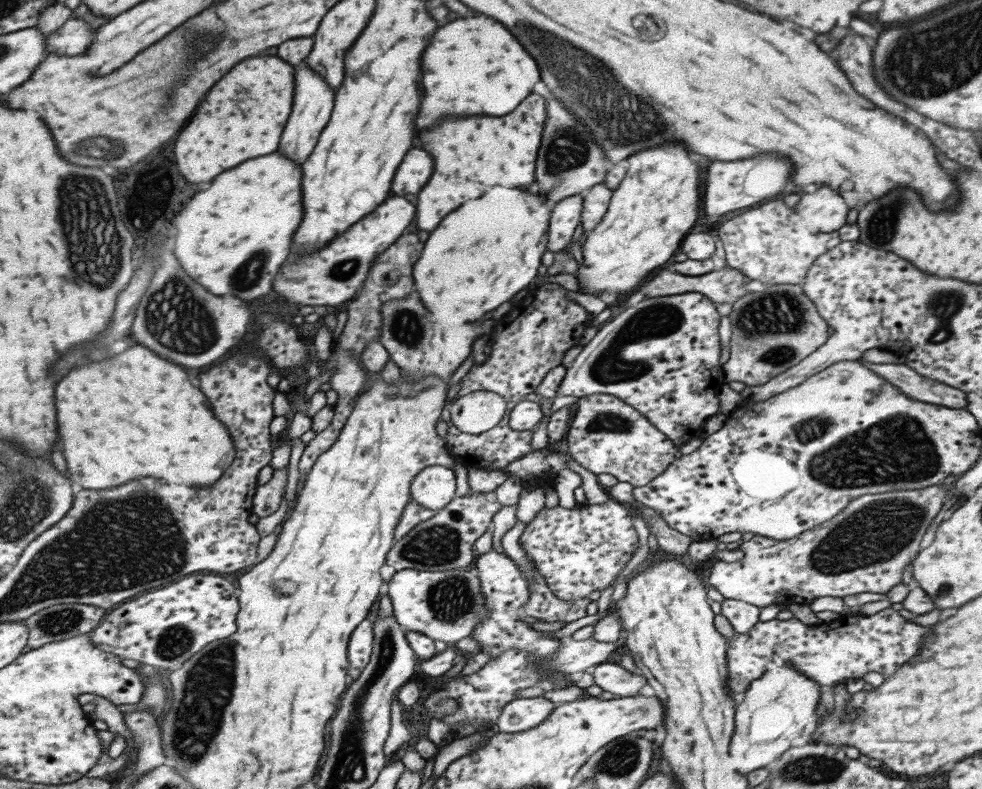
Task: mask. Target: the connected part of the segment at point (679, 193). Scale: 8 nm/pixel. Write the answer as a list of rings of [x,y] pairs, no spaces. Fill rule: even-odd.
[[[667,144],[657,146],[651,150],[643,150],[637,154],[631,154],[625,158],[627,168],[619,185],[612,190],[607,211],[599,219],[599,223],[587,233],[583,246],[581,264],[577,266],[575,278],[578,289],[583,288],[586,295],[595,292],[611,293],[616,298],[629,296],[645,278],[651,276],[649,270],[661,268],[679,248],[679,242],[687,234],[687,230],[693,226],[697,218],[697,180],[699,180],[699,168],[695,162],[687,158],[687,152],[681,144]]]

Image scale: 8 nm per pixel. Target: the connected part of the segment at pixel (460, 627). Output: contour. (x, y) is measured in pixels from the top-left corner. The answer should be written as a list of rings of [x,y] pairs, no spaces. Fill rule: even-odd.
[[[475,567],[453,568],[444,571],[403,569],[394,571],[385,584],[391,602],[391,615],[406,632],[415,631],[431,640],[453,642],[465,638],[473,628],[489,616],[485,597],[479,587]]]

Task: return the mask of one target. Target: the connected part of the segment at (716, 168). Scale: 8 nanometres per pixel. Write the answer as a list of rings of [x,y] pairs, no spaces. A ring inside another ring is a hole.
[[[763,154],[763,158],[751,158],[747,162],[711,162],[705,168],[701,210],[705,216],[723,216],[725,212],[753,206],[761,200],[777,196],[789,182],[791,164],[779,156]]]

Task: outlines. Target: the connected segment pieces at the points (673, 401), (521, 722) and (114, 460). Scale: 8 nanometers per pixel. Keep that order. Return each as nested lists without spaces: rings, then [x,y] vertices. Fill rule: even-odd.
[[[685,292],[681,294],[675,294],[675,296],[657,296],[655,298],[645,298],[641,302],[637,302],[634,306],[629,306],[625,310],[617,310],[612,314],[609,322],[601,324],[598,327],[597,333],[586,345],[582,346],[581,351],[575,359],[572,361],[572,365],[565,370],[565,376],[563,376],[557,392],[559,396],[570,396],[576,399],[583,398],[585,396],[591,396],[593,394],[607,394],[611,397],[616,397],[624,404],[635,408],[639,414],[642,414],[659,432],[671,440],[671,442],[678,448],[687,440],[695,438],[695,436],[701,436],[703,432],[703,424],[709,416],[718,415],[718,400],[716,399],[719,388],[723,386],[725,382],[722,376],[722,365],[719,365],[719,356],[721,345],[718,338],[717,328],[719,327],[720,314],[715,308],[715,303],[706,298],[698,297],[695,292]]]
[[[543,697],[511,699],[499,710],[495,726],[501,733],[523,732],[543,722],[555,707],[555,703]]]
[[[131,346],[127,348],[127,352],[121,352],[109,360],[101,360],[101,362],[91,362],[91,364],[85,364],[85,366],[79,366],[79,368],[73,368],[67,376],[61,378],[61,382],[57,384],[55,388],[55,410],[57,410],[57,426],[59,426],[59,436],[61,436],[61,450],[63,450],[63,456],[65,456],[65,462],[67,462],[67,472],[69,472],[69,478],[73,482],[77,482],[80,489],[87,490],[109,490],[109,488],[115,488],[119,484],[125,484],[125,482],[131,482],[131,480],[139,480],[139,478],[155,478],[163,484],[183,484],[183,486],[199,486],[199,488],[207,488],[211,486],[221,474],[223,470],[230,465],[233,458],[235,458],[235,448],[231,444],[231,438],[229,438],[229,432],[227,428],[217,420],[213,418],[211,410],[207,408],[209,402],[207,398],[201,394],[201,390],[193,388],[187,380],[187,374],[183,372],[181,366],[175,366],[159,356],[155,356],[151,350],[143,348],[143,346]]]

